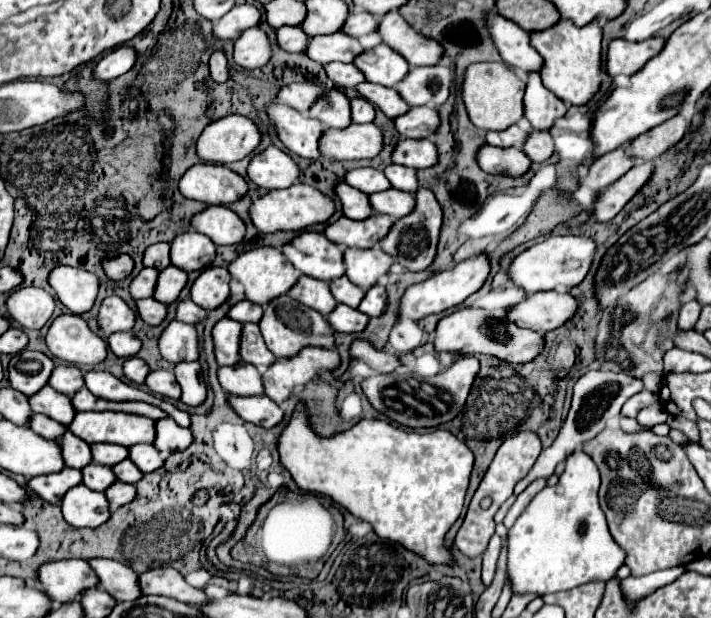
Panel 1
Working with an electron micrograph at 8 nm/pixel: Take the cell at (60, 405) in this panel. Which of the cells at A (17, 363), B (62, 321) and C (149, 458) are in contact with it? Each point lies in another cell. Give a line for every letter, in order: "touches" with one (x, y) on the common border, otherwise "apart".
A: touches (37, 391)
B: apart
C: apart

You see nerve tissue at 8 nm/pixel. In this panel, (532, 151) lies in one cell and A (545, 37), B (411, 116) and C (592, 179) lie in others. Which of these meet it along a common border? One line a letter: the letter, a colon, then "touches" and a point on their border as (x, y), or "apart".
A: apart
B: apart
C: apart

